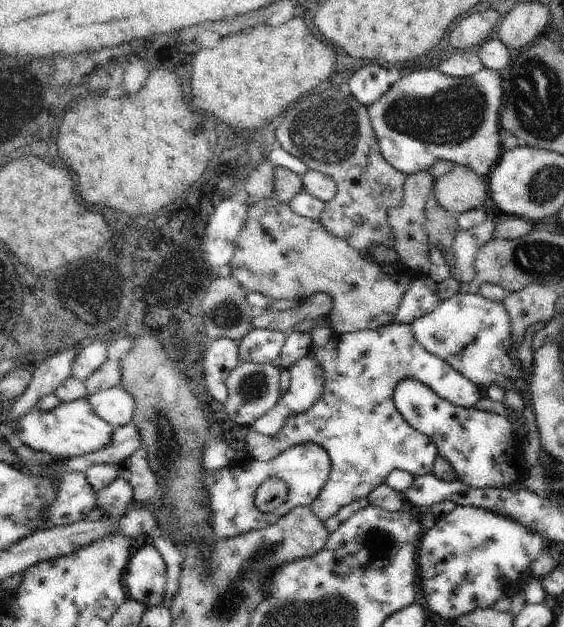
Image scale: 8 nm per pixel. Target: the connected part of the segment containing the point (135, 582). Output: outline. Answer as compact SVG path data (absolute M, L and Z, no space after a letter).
M151 546L139 548L125 568L123 586L129 598L141 602L149 608L163 606L165 584L167 584L167 566L159 554L159 550Z

